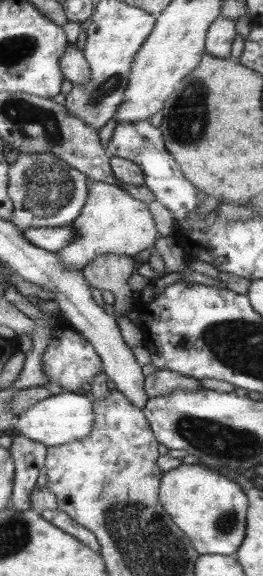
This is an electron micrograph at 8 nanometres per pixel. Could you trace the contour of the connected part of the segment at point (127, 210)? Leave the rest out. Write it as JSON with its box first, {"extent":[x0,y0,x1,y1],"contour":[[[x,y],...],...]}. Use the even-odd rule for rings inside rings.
{"extent":[59,180,160,268],"contour":[[[88,180],[90,195],[78,219],[70,225],[74,231],[74,239],[59,253],[60,260],[68,268],[83,268],[98,256],[116,254],[134,256],[140,251],[156,245],[160,239],[152,215],[146,207],[146,202],[138,203],[138,198],[124,190],[120,185]]]}

